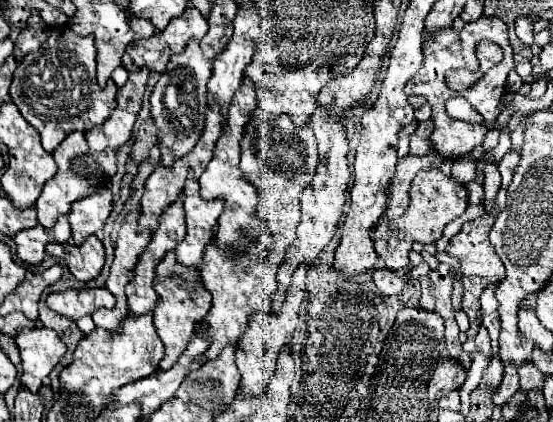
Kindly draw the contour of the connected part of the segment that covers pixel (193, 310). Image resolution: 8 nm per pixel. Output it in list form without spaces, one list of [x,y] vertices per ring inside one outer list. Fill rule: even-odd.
[[[172,251],[156,267],[154,289],[160,295],[160,301],[158,301],[158,307],[154,311],[154,327],[156,327],[158,337],[164,343],[162,365],[166,365],[166,367],[174,365],[176,359],[184,353],[184,349],[188,347],[188,341],[192,339],[194,327],[198,323],[202,323],[202,319],[208,315],[208,309],[212,307],[210,293],[204,289],[204,285],[196,277],[198,277],[196,271],[192,271],[192,269],[176,263],[176,257],[174,257]]]

